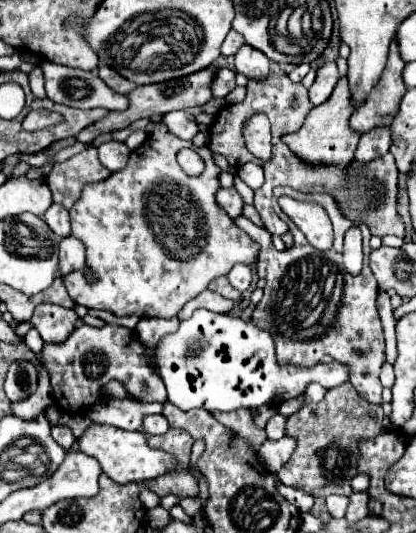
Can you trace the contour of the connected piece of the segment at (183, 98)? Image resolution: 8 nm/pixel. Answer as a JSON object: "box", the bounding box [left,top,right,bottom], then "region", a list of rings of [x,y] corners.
{"box":[77,66,217,142],"region":[[[209,66],[201,72],[195,72],[187,78],[175,78],[171,82],[159,82],[159,84],[147,84],[147,86],[137,86],[135,90],[131,90],[127,94],[129,100],[129,108],[123,110],[123,112],[111,112],[107,114],[103,120],[99,120],[97,124],[85,128],[77,140],[79,142],[91,142],[95,140],[99,134],[103,132],[113,132],[113,130],[121,130],[121,128],[127,128],[131,122],[139,120],[139,118],[149,118],[153,114],[167,114],[171,110],[181,110],[181,108],[187,108],[187,106],[201,106],[205,104],[207,100],[213,98],[211,94],[211,82],[215,80],[215,74],[217,74],[217,68],[215,66]]]}

